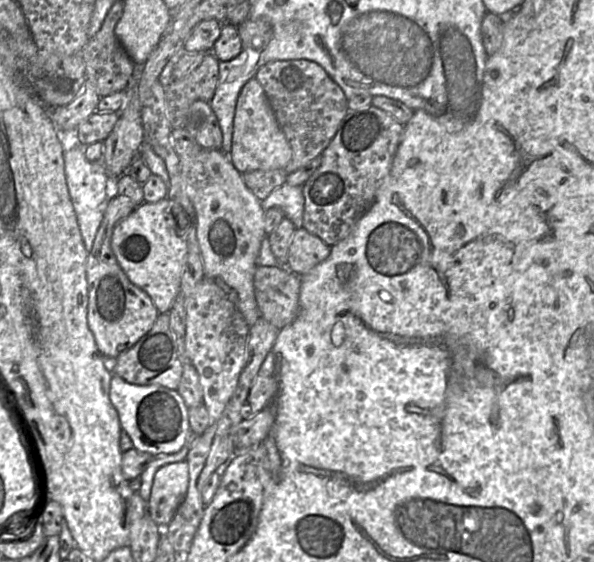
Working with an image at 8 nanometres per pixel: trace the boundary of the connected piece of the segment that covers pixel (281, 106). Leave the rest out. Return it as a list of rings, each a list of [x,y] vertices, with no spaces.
[[[306,59],[273,61],[262,66],[255,78],[262,85],[276,119],[292,149],[292,160],[284,169],[243,173],[248,189],[260,200],[286,183],[287,177],[305,167],[328,147],[349,112],[348,99],[319,64]]]

